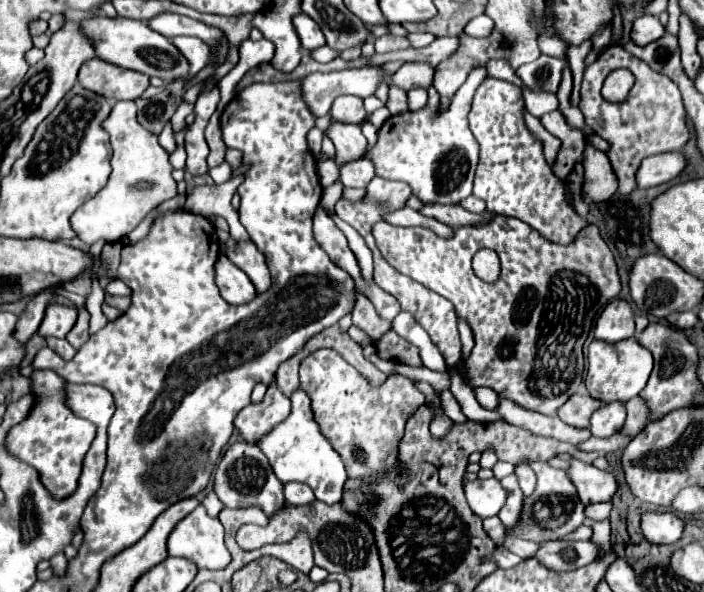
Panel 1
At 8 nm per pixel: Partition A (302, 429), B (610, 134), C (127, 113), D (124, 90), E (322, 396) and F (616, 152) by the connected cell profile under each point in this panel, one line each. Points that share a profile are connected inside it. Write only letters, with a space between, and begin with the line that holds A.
A
B F
C
D
E

